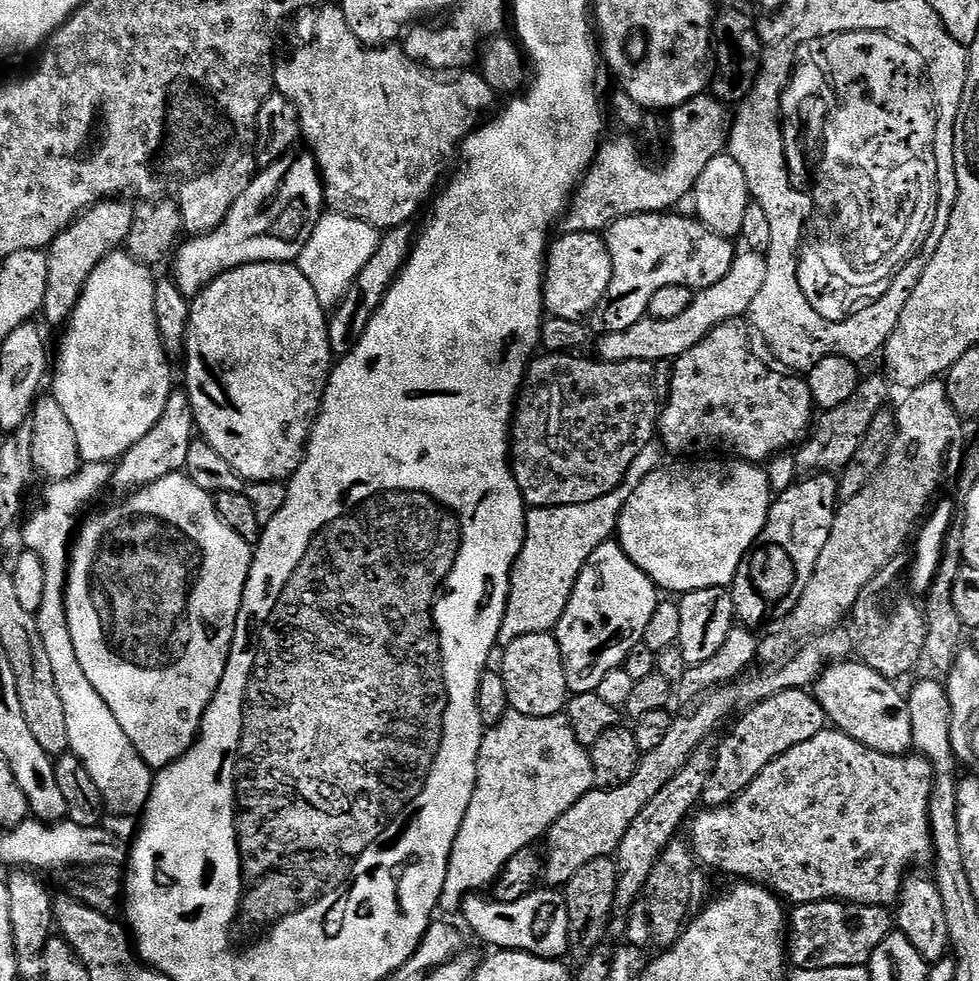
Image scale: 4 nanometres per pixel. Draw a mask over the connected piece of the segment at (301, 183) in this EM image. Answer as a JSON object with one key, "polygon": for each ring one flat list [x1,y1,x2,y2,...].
{"polygon":[[304,150,297,156,281,156,279,160,274,160,257,171,250,186,246,186,243,194,230,206,226,218,217,228,193,235,188,238,192,240,185,239,175,249,174,259,171,261,171,279,175,280,178,290,182,290,184,296,195,298,214,278,229,272,231,268,241,268,243,264,287,264,299,261,302,246,306,246,310,234,314,234,314,226,320,221,325,208,324,182,316,167,315,156]]}

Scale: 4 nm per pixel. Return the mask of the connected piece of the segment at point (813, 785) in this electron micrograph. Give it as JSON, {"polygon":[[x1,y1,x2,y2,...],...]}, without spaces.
{"polygon":[[825,730,814,734,814,738,809,738,807,742,794,746,794,750,786,750,786,754,774,758,774,762,770,762,766,766,766,770,762,770,762,774,758,774,758,778,754,778,754,782,750,782,750,786,746,786,746,790,742,790,742,794,737,800,732,800,721,808,704,808,697,811,690,820,692,855,703,867,705,864,706,867,713,868,716,872,736,876,732,878,760,884,763,888,769,888,770,891,776,893,781,901,792,906,819,900,843,900,850,904,873,904,888,908,895,905,896,901,900,899,905,876,913,870,919,869,916,868,919,864,931,865,933,863,932,831,928,821,928,804,934,798,932,778,931,762,919,754,902,756,882,754,878,750,870,750,866,746,862,746,862,742,850,738,844,732]]}

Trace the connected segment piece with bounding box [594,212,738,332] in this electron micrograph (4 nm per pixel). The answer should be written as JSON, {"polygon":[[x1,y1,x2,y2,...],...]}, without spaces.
{"polygon":[[643,212,637,216,627,216,626,218,618,218,614,223,608,225,606,229,606,239,608,241,608,249,610,250,610,258,612,259,612,277,608,286,608,293,602,298,600,304,596,305,594,320,601,324,604,332,617,332,618,330,630,330,630,326,634,326,634,322,645,319,648,316,648,300,654,298,657,290,662,290,662,286,686,286,692,285,692,280,696,280,696,284,705,284,706,287,713,286,719,280,726,276,726,272,730,270,731,264,734,263,738,253,738,248,732,244,733,241,726,236,720,236,710,231,703,223,688,216,672,216,676,214,665,214,662,212]]}

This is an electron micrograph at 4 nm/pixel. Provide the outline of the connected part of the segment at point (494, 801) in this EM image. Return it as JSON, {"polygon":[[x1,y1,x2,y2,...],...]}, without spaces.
{"polygon":[[509,711,498,723,491,725,482,738,476,767,474,798,470,798,470,810,462,818,458,838,454,838,454,850,446,870,446,886,442,886,439,911,461,911,464,897,479,893,495,884,500,872,518,854,518,850,531,848,536,839,543,837,552,824,594,788,594,766,589,749,578,742,574,730,568,724,567,715,550,718,530,718,526,714]]}

